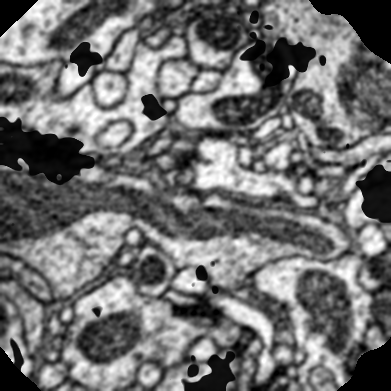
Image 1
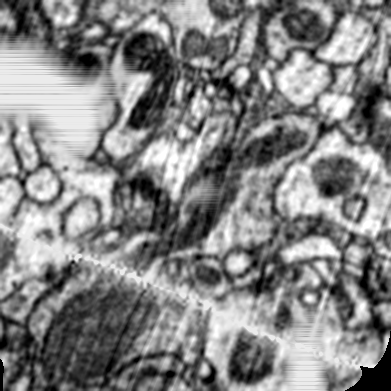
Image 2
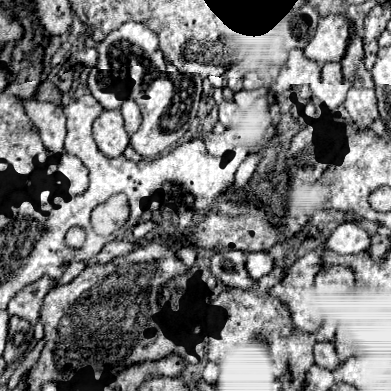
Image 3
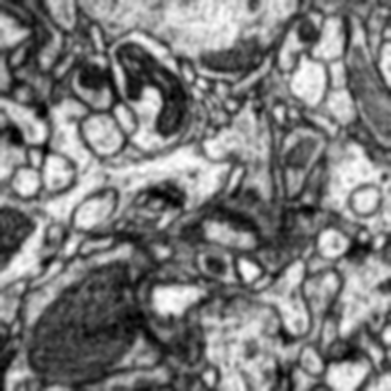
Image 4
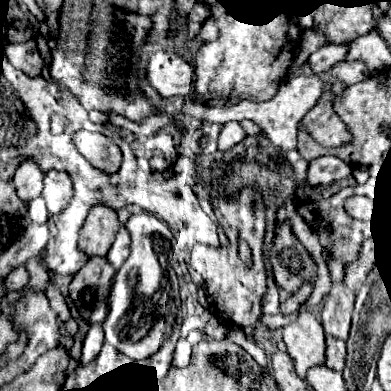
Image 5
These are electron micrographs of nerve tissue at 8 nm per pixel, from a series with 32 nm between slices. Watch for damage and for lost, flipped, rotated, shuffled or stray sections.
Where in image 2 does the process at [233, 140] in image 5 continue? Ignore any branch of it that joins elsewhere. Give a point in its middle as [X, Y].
[238, 263]

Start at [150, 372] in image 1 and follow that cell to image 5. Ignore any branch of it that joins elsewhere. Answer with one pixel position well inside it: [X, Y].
[324, 59]

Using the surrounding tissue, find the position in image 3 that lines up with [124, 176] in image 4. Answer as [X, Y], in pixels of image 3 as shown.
[130, 179]

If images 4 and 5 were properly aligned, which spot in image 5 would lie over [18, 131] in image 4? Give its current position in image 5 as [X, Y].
[20, 234]

